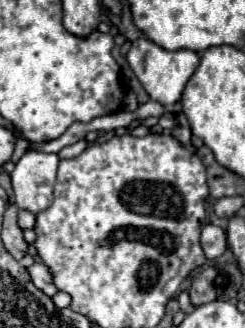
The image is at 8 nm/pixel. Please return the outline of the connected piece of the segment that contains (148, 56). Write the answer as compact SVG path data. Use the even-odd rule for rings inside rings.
M139 38L131 46L131 50L127 54L127 62L133 68L133 72L139 78L139 82L143 84L143 88L147 90L147 94L153 100L157 100L157 102L161 102L165 106L171 106L171 104L175 104L181 98L183 88L185 88L189 76L197 70L199 54L197 52L191 52L191 50L175 50L175 52L169 52L169 50L153 44L147 38Z

